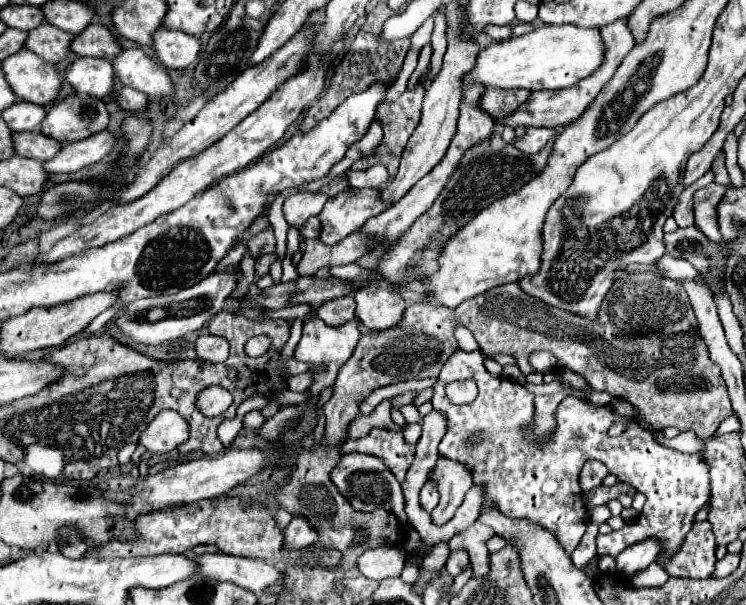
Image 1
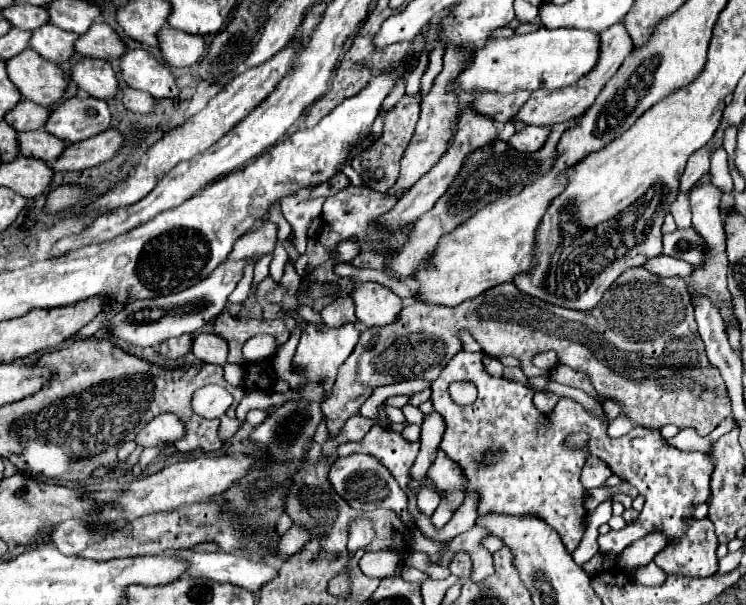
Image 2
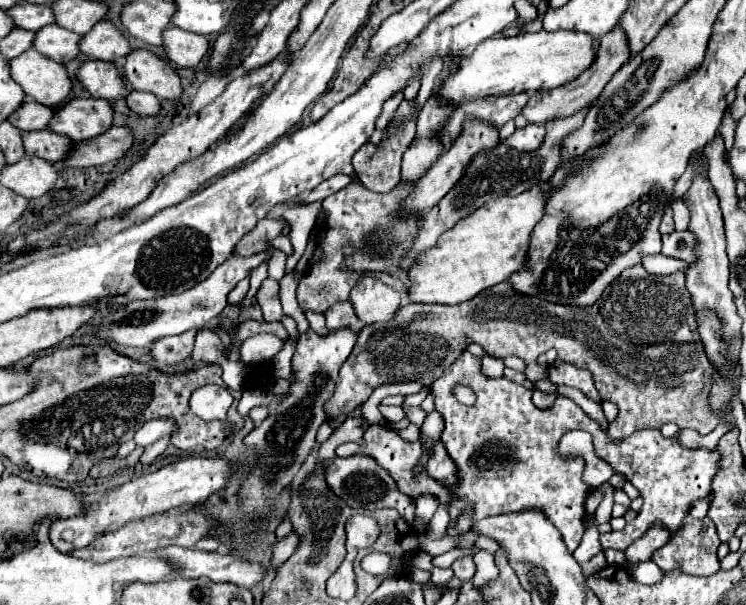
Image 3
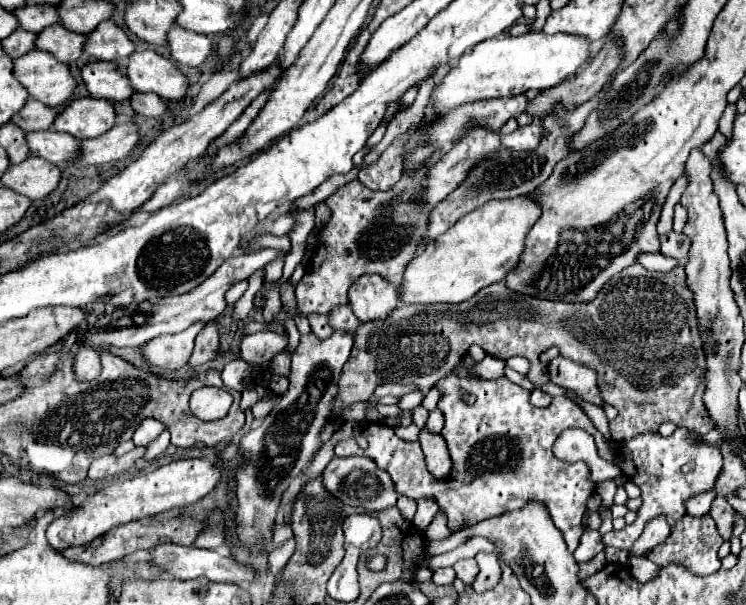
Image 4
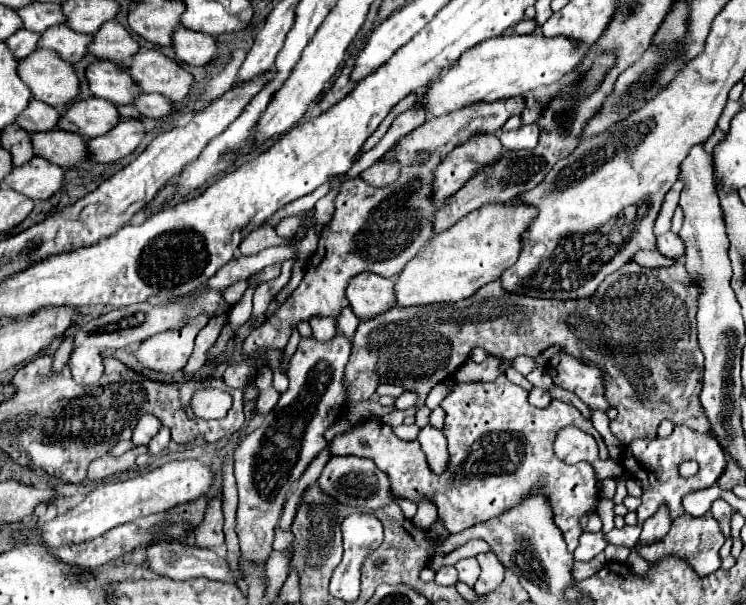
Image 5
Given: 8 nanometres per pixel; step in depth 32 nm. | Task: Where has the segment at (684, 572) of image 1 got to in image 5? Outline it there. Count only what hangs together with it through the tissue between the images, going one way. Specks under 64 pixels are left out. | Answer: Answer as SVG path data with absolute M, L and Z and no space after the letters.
M706 512L700 518L684 514L684 516L680 516L680 520L672 522L672 528L670 528L668 536L660 544L652 544L652 548L644 548L644 552L638 552L638 554L642 558L654 562L654 564L664 560L666 556L676 556L676 558L688 562L698 576L708 576L708 574L716 572L720 568L718 550L724 544L724 540L726 538L722 536L722 532L720 532L720 528L718 528L718 524L716 524L716 520L712 518L710 512Z

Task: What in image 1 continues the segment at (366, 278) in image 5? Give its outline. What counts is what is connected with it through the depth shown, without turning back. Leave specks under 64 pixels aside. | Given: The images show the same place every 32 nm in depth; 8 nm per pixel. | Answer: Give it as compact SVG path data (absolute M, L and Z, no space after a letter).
M368 284L354 294L356 316L372 332L384 332L398 326L404 318L406 302L390 286Z

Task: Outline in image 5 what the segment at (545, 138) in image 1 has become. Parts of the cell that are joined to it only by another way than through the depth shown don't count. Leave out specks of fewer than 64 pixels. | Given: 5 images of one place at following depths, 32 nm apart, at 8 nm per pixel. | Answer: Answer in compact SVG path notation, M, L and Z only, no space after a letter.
M534 122L530 126L520 126L512 132L498 132L498 138L508 150L532 150L536 148L540 138L540 126Z

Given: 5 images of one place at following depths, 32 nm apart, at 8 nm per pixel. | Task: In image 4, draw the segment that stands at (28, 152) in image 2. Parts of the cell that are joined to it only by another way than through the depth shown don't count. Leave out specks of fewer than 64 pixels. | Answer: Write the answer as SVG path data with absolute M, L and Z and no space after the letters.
M56 130L28 132L26 142L32 156L40 156L52 164L68 164L80 148L80 140Z

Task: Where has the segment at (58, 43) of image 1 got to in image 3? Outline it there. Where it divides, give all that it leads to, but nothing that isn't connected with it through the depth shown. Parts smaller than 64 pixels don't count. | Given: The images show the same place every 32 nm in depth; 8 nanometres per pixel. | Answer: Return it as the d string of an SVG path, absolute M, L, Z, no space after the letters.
M48 24L40 28L40 32L36 32L32 46L40 54L64 64L78 56L78 40L80 40L80 34L58 28L56 24Z

